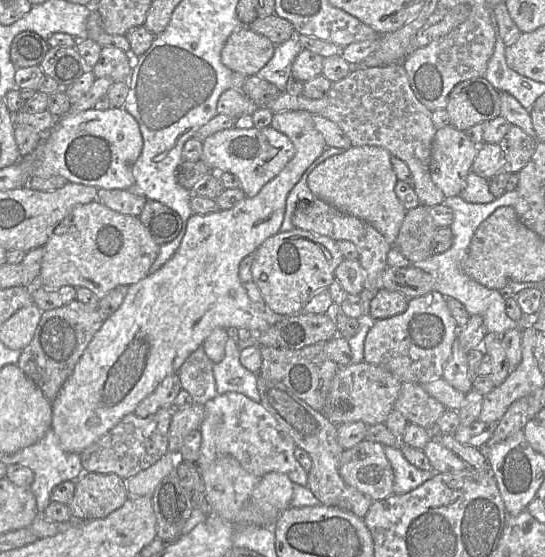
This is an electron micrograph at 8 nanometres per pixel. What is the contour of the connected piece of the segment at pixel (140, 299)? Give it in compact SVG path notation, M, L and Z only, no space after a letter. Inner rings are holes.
M308 111L275 113L270 126L292 141L295 147L293 158L256 196L246 196L227 210L210 214L193 213L190 216L185 235L176 252L157 271L129 286L120 307L104 319L73 372L51 402L51 430L58 437L65 452L80 454L117 425L124 416L134 413L137 405L152 393L165 377L178 372L186 358L203 344L215 328L246 328L253 333L262 333L271 327L265 319L268 308L264 301L254 303L248 297L239 277L239 265L247 255L254 254L267 238L280 232L289 192L327 145L323 135L315 128L313 114Z

